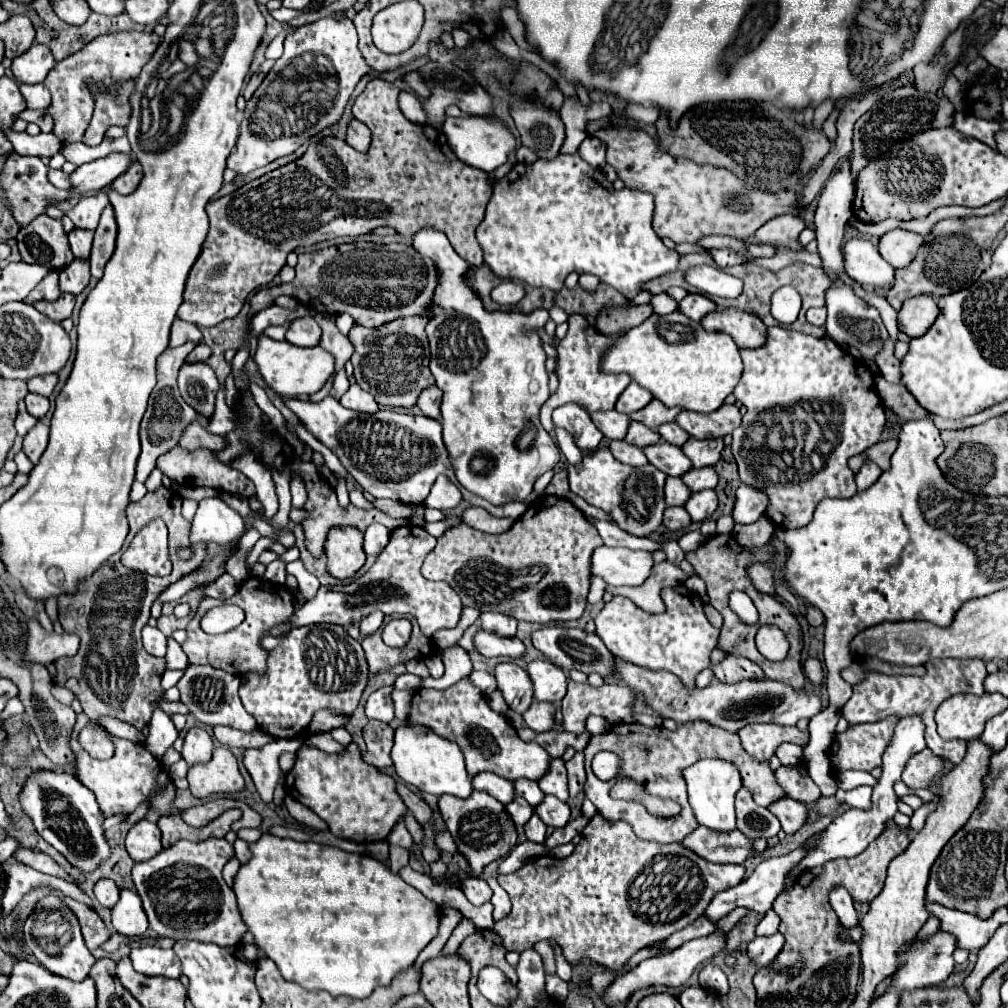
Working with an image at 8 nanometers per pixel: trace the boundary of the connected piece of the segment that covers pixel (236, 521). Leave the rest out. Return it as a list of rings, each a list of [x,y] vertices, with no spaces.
[[[204,498],[198,502],[198,510],[192,520],[192,542],[216,542],[220,546],[234,546],[244,534],[244,522],[236,510],[232,510],[220,498]]]

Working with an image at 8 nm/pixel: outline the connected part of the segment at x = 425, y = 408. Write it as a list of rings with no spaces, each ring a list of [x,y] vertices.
[[[430,386],[420,394],[416,406],[424,416],[440,420],[440,402],[442,402],[442,390],[438,386]]]

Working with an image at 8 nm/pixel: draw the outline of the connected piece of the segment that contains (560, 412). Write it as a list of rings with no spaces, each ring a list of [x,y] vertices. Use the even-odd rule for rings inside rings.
[[[564,404],[556,408],[552,414],[552,420],[556,426],[566,428],[574,436],[582,452],[598,448],[602,440],[602,432],[594,426],[594,422],[590,420],[590,414],[580,404]]]

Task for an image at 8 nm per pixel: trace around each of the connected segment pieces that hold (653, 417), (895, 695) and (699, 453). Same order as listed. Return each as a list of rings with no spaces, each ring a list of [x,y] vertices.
[[[654,398],[646,408],[642,408],[640,412],[634,412],[634,416],[630,416],[630,418],[648,426],[648,428],[652,428],[652,430],[656,430],[658,426],[662,426],[666,422],[674,422],[674,418],[680,414],[680,410],[682,408],[678,408],[678,406],[668,408],[660,400]]]
[[[942,658],[942,660],[930,660],[924,664],[926,674],[924,676],[886,676],[880,672],[866,670],[866,676],[860,684],[856,684],[852,690],[852,698],[842,706],[840,714],[848,720],[848,726],[866,724],[866,722],[878,722],[888,716],[896,716],[898,720],[906,716],[920,716],[926,726],[926,746],[944,760],[952,764],[960,764],[966,754],[966,742],[964,740],[942,740],[936,732],[934,712],[936,708],[950,698],[952,694],[982,694],[984,678],[988,676],[986,664],[982,660],[958,660],[958,658]]]
[[[690,438],[682,450],[684,454],[692,460],[694,468],[704,468],[704,466],[714,466],[720,460],[720,452],[724,448],[724,442],[720,438],[716,440],[698,440]]]

